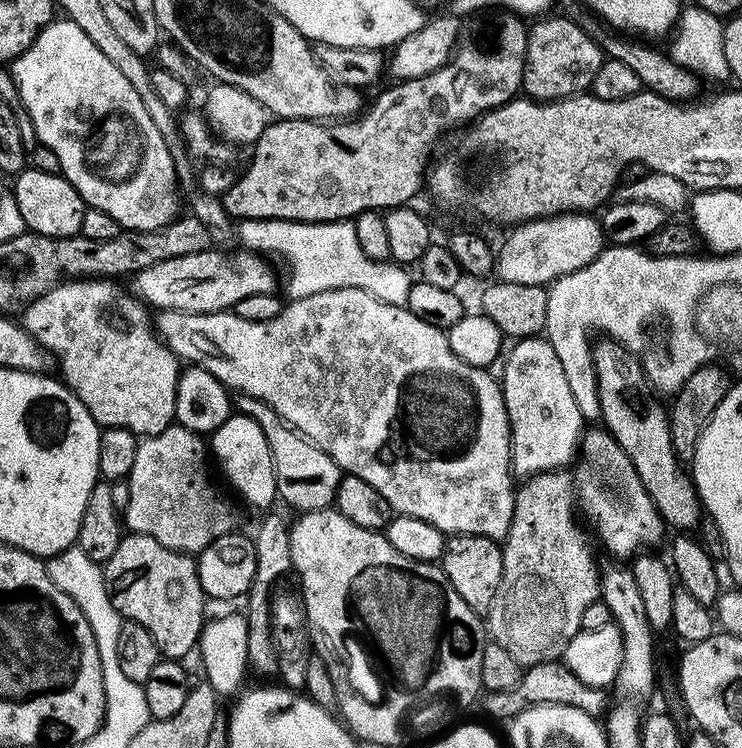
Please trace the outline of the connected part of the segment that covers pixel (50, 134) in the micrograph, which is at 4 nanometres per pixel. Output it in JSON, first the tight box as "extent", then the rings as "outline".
{"extent":[10,18,178,232],"outline":[[[67,18],[53,19],[52,23],[47,24],[40,31],[38,38],[32,43],[31,48],[24,53],[23,57],[11,65],[10,71],[20,85],[20,97],[34,122],[37,141],[58,156],[58,162],[61,163],[61,173],[70,183],[76,185],[78,194],[87,207],[106,210],[106,214],[110,214],[110,218],[119,222],[121,229],[134,232],[158,230],[176,219],[178,215],[178,209],[176,209],[178,181],[173,149],[166,146],[163,134],[158,130],[158,126],[152,124],[150,114],[146,114],[146,106],[142,106],[142,98],[138,94],[138,90],[134,90],[134,86],[130,86],[128,79],[122,75],[122,70],[118,70],[118,66],[114,66],[114,62],[110,62],[110,58],[106,58],[106,54],[102,54],[102,50],[98,50],[98,46],[94,46],[94,42],[90,42],[90,38],[86,38],[86,34],[82,34],[82,30],[78,30],[74,21]]]}

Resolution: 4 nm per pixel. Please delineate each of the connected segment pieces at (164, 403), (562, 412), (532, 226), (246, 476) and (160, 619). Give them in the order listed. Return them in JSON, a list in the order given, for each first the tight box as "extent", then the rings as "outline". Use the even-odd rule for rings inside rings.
[{"extent":[22,278,182,438],"outline":[[[85,278],[83,280],[61,282],[56,285],[53,291],[40,296],[37,300],[32,301],[29,307],[23,309],[22,323],[24,329],[39,342],[40,347],[54,358],[58,368],[60,364],[61,374],[59,373],[59,375],[62,377],[63,383],[67,384],[68,389],[80,399],[82,406],[86,406],[86,410],[90,410],[90,414],[101,429],[125,428],[140,438],[162,434],[162,430],[172,427],[176,418],[176,391],[178,390],[178,378],[182,371],[182,364],[181,361],[177,360],[173,352],[164,345],[164,341],[154,335],[153,329],[150,327],[150,316],[148,320],[149,309],[135,295],[120,296],[119,290],[112,284],[115,283],[108,278]],[[136,363],[144,364],[144,368],[124,368],[124,364]]]},{"extent":[502,335,586,482],"outline":[[[543,335],[518,340],[510,356],[504,358],[505,376],[502,381],[504,405],[510,426],[512,474],[523,482],[542,472],[567,469],[581,451],[581,437],[586,421],[570,394],[570,385],[562,371],[562,362],[554,354],[554,346]]]},{"extent":[494,214,606,286],"outline":[[[561,214],[547,220],[530,220],[515,225],[509,232],[512,233],[496,252],[494,272],[501,280],[522,282],[526,286],[547,286],[559,276],[582,270],[606,247],[604,230],[592,214]]]},{"extent":[210,414,277,510],"outline":[[[234,414],[216,432],[210,436],[210,452],[216,455],[220,463],[220,472],[228,479],[228,484],[252,508],[268,510],[273,507],[272,500],[277,499],[276,471],[266,442],[266,434],[258,427],[254,418],[243,414]],[[212,440],[212,444],[211,444]]]},{"extent":[102,532,206,661],"outline":[[[133,532],[122,537],[118,542],[118,550],[114,550],[114,555],[102,567],[108,593],[114,602],[114,610],[118,610],[118,614],[125,621],[146,626],[146,630],[150,630],[150,638],[154,638],[158,646],[161,657],[183,661],[184,656],[190,655],[191,652],[193,655],[197,651],[200,631],[206,623],[206,597],[198,578],[196,560],[189,553],[175,552],[172,548],[162,546],[162,542],[154,538]]]}]

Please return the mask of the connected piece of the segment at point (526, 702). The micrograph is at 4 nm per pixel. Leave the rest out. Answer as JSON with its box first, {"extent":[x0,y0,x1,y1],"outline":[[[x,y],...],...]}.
{"extent":[483,660,609,721],"outline":[[[551,660],[550,662],[542,662],[541,664],[529,664],[521,671],[520,681],[510,690],[502,690],[501,692],[488,692],[483,697],[484,708],[496,720],[507,721],[520,713],[524,708],[529,708],[532,704],[557,704],[558,706],[574,706],[574,710],[582,710],[586,714],[597,718],[605,715],[606,709],[609,707],[609,693],[602,688],[595,688],[586,682],[582,682],[582,678],[578,678],[578,674],[574,674],[560,660]]]}

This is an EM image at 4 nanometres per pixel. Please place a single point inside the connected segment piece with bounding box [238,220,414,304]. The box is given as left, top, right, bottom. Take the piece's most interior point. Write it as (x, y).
(320, 257)

